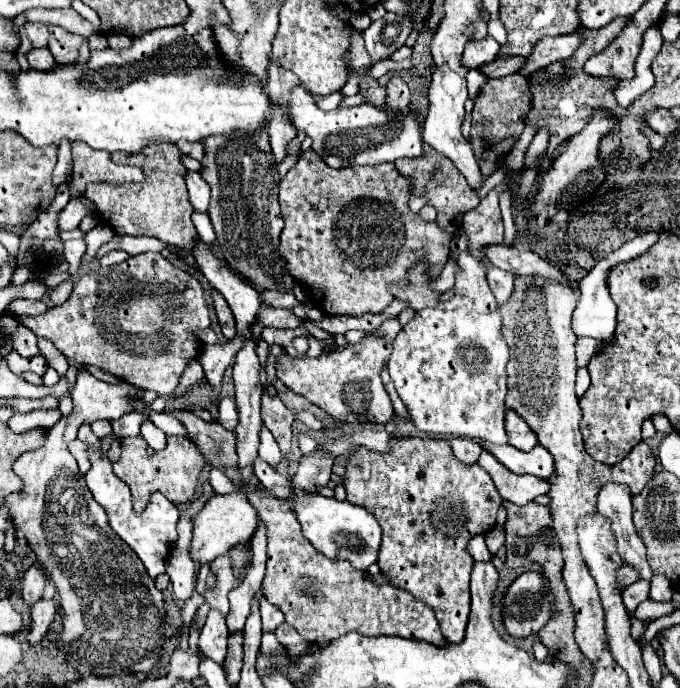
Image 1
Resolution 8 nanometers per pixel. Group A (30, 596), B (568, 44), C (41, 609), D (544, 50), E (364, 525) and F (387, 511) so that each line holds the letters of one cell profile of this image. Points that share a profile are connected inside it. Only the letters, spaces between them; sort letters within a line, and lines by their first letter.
A
B D
C
E
F

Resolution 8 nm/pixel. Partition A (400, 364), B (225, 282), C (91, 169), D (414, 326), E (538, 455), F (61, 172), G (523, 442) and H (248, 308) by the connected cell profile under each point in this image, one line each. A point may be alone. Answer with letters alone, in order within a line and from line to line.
A D
B H
C
E
F
G

